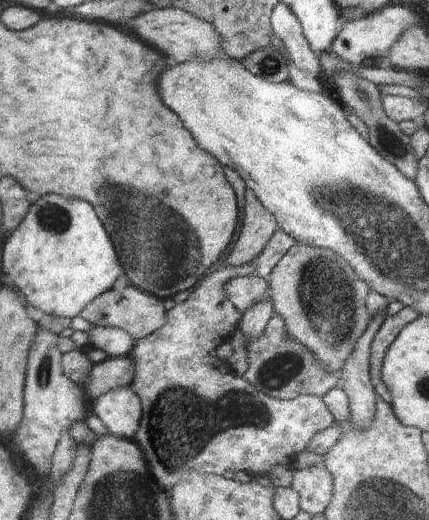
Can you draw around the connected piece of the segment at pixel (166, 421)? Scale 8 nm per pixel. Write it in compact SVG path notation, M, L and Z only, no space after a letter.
M221 263L216 269L211 269L211 272L203 277L203 280L198 282L193 292L181 303L176 303L171 310L166 312L166 324L153 332L150 336L134 342L131 353L127 356L128 360L133 363L133 375L130 381L131 389L139 396L142 405L142 416L139 424L139 429L134 437L134 442L141 448L143 456L145 456L146 464L149 464L150 475L161 484L162 488L169 490L175 484L189 478L191 474L215 474L223 475L225 472L243 471L250 476L268 475L273 470L273 466L293 465L294 459L302 451L307 448L309 441L318 432L331 427L334 422L334 417L327 409L327 406L321 400L321 397L311 395L300 395L291 400L280 400L266 396L263 392L259 392L254 388L244 377L238 377L232 371L229 365L218 365L216 359L213 359L209 353L212 349L217 349L223 343L230 339L231 332L234 332L241 324L242 312L239 311L227 297L224 290L224 285L229 279L239 277L242 273L255 273L255 264L243 264L243 266L223 266Z

